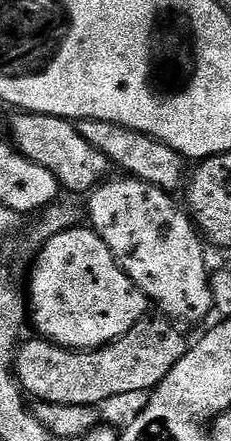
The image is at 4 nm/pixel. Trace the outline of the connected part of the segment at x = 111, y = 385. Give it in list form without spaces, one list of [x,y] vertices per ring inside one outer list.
[[[144,318],[128,334],[124,334],[118,340],[105,344],[103,348],[92,348],[89,350],[77,350],[64,348],[54,344],[51,340],[33,338],[21,345],[16,353],[16,375],[18,387],[22,389],[27,397],[44,404],[59,404],[60,406],[92,406],[98,408],[109,400],[118,400],[121,396],[130,396],[133,392],[149,393],[157,388],[159,382],[184,358],[188,347],[188,339],[181,327],[175,326],[169,319],[157,318],[150,320]]]

